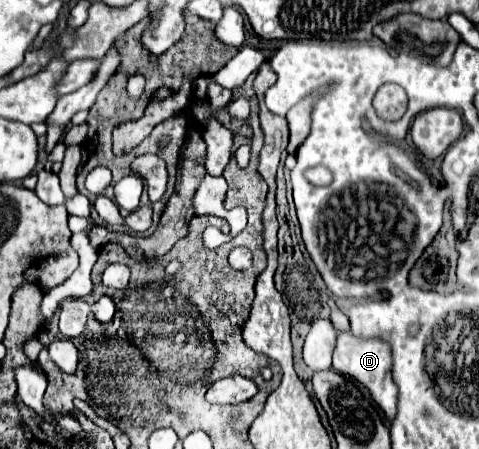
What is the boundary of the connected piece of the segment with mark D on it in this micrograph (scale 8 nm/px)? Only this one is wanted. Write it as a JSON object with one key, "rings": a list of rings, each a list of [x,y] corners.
{"rings":[[[338,334],[338,344],[334,350],[334,370],[342,376],[352,376],[362,386],[370,390],[372,400],[382,408],[386,418],[392,422],[398,412],[398,388],[392,380],[392,356],[390,346],[382,340],[360,340],[354,334]]]}

